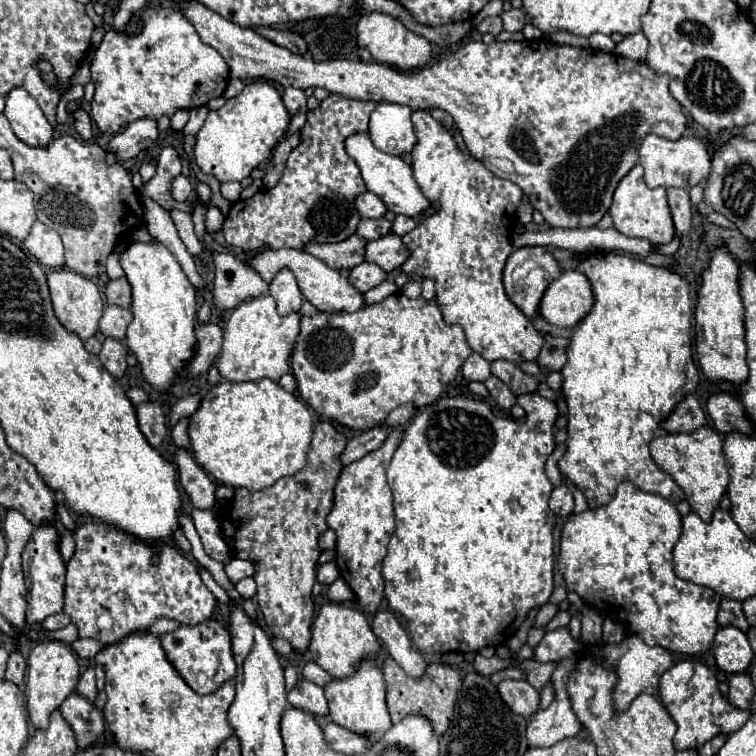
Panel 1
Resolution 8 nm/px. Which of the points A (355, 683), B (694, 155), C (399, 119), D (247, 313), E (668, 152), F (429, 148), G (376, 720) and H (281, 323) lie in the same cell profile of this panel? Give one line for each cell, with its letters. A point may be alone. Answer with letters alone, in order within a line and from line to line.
A G
B E
C
D H
F

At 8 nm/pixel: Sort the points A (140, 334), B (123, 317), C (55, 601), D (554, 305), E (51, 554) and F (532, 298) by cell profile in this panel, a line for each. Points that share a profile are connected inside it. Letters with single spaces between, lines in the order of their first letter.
A
B
C E
D
F

